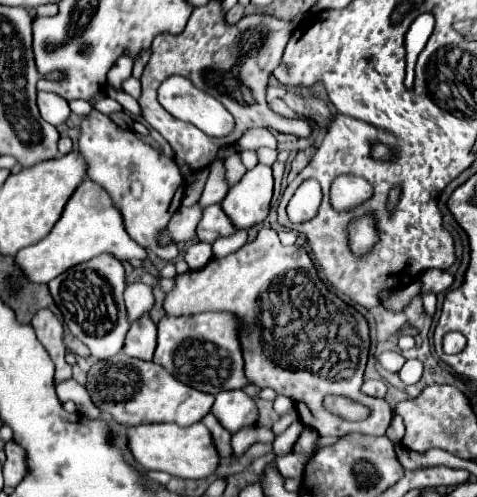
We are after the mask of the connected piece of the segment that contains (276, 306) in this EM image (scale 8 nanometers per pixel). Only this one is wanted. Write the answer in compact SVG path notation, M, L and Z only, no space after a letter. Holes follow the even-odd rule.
M263 227L263 229L259 231L257 239L251 241L251 243L245 243L239 251L235 251L235 253L223 257L223 259L211 259L205 269L187 271L187 273L183 273L183 275L177 275L175 281L177 281L175 289L173 289L171 293L167 293L165 311L167 311L169 315L195 315L195 313L203 313L203 311L233 311L233 313L241 319L241 323L243 323L243 327L241 327L241 345L243 345L243 357L245 357L245 375L251 379L253 385L257 385L257 387L261 387L261 389L263 389L263 387L271 387L271 389L275 389L279 395L291 397L291 399L295 401L295 405L297 405L297 411L299 411L301 421L303 421L307 427L313 427L319 435L335 435L335 437L343 437L343 435L347 435L347 433L385 435L385 431L387 431L387 427L389 427L389 421L391 421L391 415L393 415L389 403L387 403L385 399L373 399L373 397L361 393L363 373L365 373L365 365L367 365L367 357L369 357L369 347L371 347L369 323L367 323L367 319L365 319L357 309L353 309L351 305L347 305L343 299L339 299L335 293L331 293L331 291L327 289L327 285L325 285L325 283L319 279L319 275L317 275L315 263L311 261L309 253L307 253L303 247L297 247L297 245L283 247L281 241L279 241L279 237L277 237L277 233L275 233L273 229L269 229L269 227ZM325 395L343 395L343 397L353 399L353 401L357 401L357 403L361 403L361 405L367 405L367 407L371 409L371 413L369 413L369 417L363 419L363 421L345 421L345 419L337 417L335 413L331 413L331 411L327 411L327 409L323 407L323 397L325 397Z

